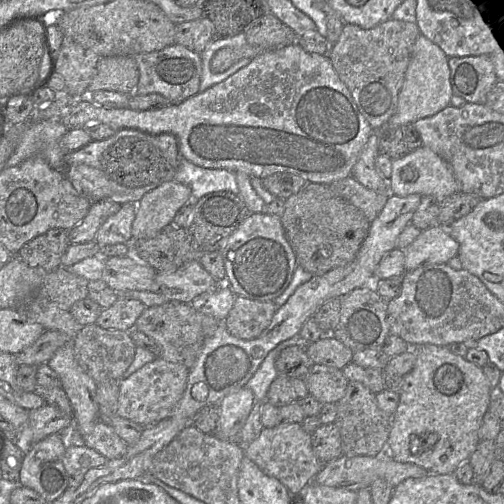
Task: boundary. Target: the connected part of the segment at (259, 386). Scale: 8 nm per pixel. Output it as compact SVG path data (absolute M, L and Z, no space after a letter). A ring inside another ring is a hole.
M296 334L292 338L281 342L276 348L268 353L246 386L253 391L256 397L256 402L267 401L267 394L270 385L279 376L276 369L276 360L279 353L288 346L302 346L306 348L309 345L310 344L304 340L300 334Z

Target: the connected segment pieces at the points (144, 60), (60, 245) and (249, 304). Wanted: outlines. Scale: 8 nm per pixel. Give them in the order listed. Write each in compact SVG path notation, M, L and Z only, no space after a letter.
M178 43L163 49L138 54L135 57L139 69L139 80L133 94L160 94L172 104L178 104L199 94L202 74L201 54Z
M50 229L27 242L14 256L18 256L30 267L51 272L61 267L61 258L71 245L69 241L70 230Z
M237 296L224 320L224 327L236 338L252 340L269 326L276 310L274 301L257 301Z

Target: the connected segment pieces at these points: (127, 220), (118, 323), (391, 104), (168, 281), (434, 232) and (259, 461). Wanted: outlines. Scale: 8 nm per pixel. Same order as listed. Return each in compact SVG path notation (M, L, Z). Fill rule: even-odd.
M124 203L117 213L110 216L98 229L95 240L100 246L130 244L132 224L136 216L136 204Z
M119 298L109 308L103 309L95 324L108 330L131 331L139 316L146 309L146 306L136 299Z
M393 18L371 29L345 23L339 39L329 48L327 55L333 68L373 130L387 125L396 112L399 92L419 35L415 22Z
M199 260L191 261L173 272L157 272L156 283L158 291L168 300L188 304L220 284L203 268Z
M435 226L423 230L420 236L405 251L405 269L434 264L447 264L457 256L459 243L450 235L448 227Z
M301 424L264 428L252 443L244 446L244 453L266 475L280 481L289 490L292 498L293 496L301 496L305 488L325 465L315 456L311 435L303 429Z

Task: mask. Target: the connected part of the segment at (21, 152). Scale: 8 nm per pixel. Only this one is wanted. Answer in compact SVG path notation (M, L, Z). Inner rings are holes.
M61 120L38 121L29 125L18 147L6 162L15 166L31 157L42 157L50 167L60 170L70 151L60 146L60 139L69 131Z

